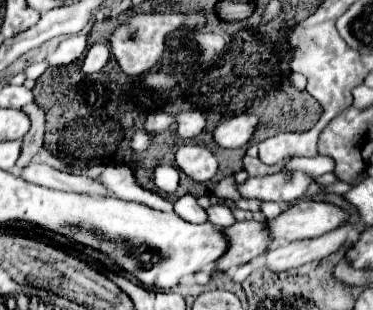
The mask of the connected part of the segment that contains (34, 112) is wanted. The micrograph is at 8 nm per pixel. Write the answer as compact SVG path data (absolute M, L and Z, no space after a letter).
M35 102L29 106L23 106L23 110L31 118L31 130L23 138L23 152L21 158L17 160L17 168L25 168L31 164L33 156L43 148L43 136L45 136L45 110L39 108Z

